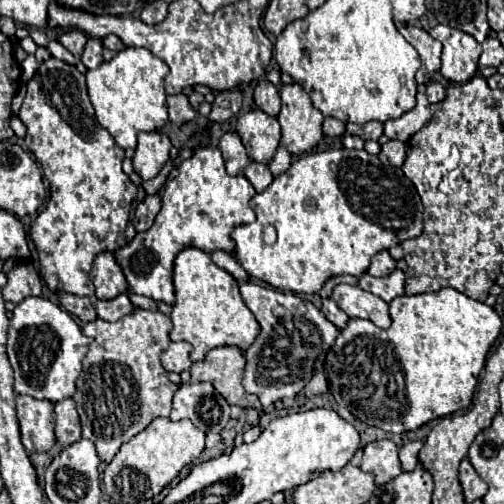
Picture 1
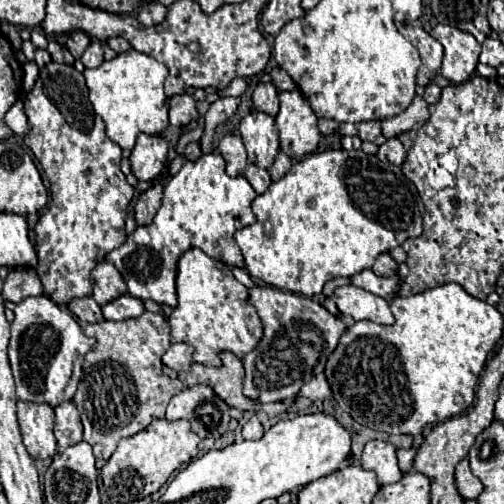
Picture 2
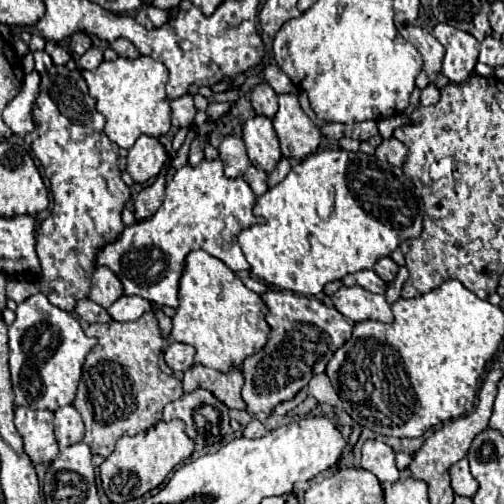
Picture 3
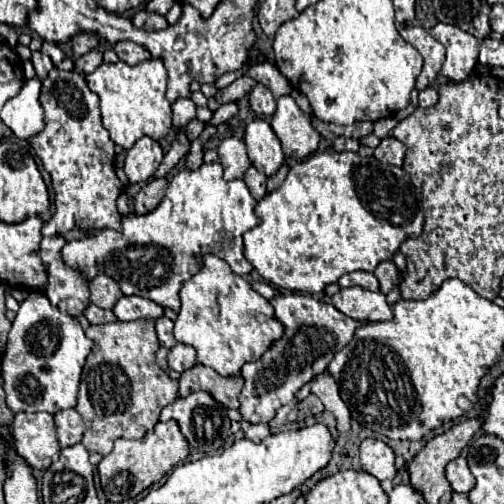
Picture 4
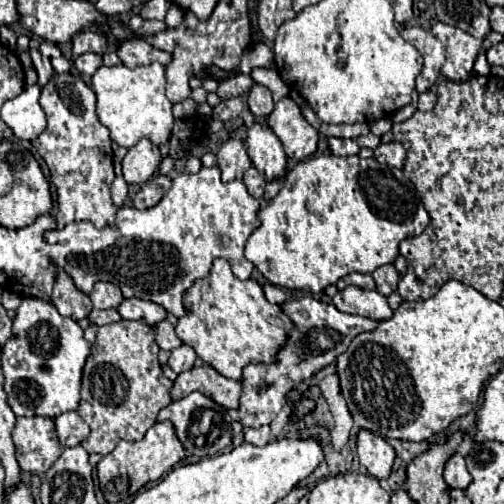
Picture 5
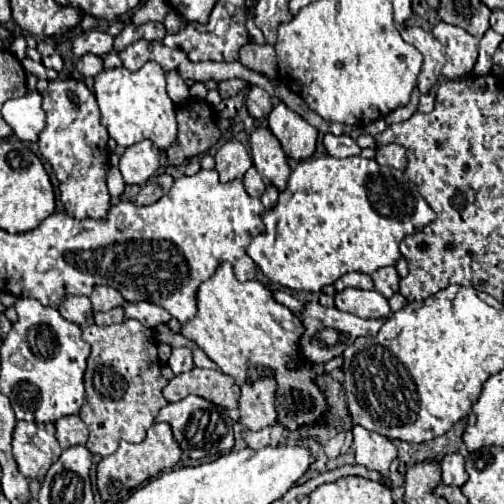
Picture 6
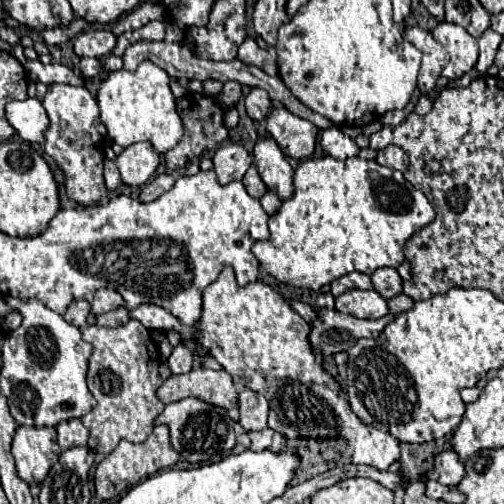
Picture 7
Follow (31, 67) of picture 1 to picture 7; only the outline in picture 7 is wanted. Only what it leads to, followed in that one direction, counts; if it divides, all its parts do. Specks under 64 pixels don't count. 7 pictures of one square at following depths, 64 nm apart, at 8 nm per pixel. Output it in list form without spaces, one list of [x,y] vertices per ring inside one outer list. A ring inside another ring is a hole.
[[[38,98],[8,102],[6,118],[22,140],[26,140],[26,142],[44,140],[44,130],[48,128],[48,116]]]

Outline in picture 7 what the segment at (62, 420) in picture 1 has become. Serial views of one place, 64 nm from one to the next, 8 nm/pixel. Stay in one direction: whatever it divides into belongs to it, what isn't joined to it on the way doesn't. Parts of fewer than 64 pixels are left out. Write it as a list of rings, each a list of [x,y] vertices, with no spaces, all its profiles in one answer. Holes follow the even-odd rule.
[[[78,418],[60,422],[56,426],[56,430],[58,430],[58,444],[62,450],[74,448],[74,446],[86,446],[88,430],[84,428],[84,424]]]

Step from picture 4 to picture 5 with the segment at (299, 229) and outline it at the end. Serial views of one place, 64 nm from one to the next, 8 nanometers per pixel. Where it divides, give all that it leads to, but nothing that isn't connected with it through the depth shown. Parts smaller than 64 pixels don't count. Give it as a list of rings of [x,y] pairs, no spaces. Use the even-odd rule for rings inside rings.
[[[320,154],[298,162],[286,172],[280,192],[258,210],[260,226],[246,242],[246,258],[262,272],[262,276],[280,288],[304,290],[310,294],[322,292],[350,272],[372,274],[382,264],[392,264],[398,256],[398,244],[404,238],[420,234],[430,216],[414,184],[398,168],[388,168],[374,158]]]

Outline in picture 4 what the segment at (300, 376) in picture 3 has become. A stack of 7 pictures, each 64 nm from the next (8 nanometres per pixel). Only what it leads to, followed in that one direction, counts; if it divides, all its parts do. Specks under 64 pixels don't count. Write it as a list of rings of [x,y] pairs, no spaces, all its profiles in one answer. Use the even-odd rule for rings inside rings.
[[[276,294],[270,304],[276,320],[284,326],[284,334],[272,342],[260,360],[246,362],[240,372],[246,380],[240,392],[240,414],[252,424],[272,420],[280,406],[292,402],[306,382],[328,368],[334,352],[342,350],[352,340],[354,330],[362,324],[338,312],[332,304],[324,304],[304,294]]]

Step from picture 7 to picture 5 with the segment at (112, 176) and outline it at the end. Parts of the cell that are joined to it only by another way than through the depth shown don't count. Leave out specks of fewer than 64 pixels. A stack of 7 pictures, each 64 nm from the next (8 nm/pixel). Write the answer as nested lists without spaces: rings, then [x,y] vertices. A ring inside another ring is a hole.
[[[116,176],[112,184],[112,202],[116,204],[116,208],[124,208],[126,198],[128,198],[128,184],[122,176]]]

